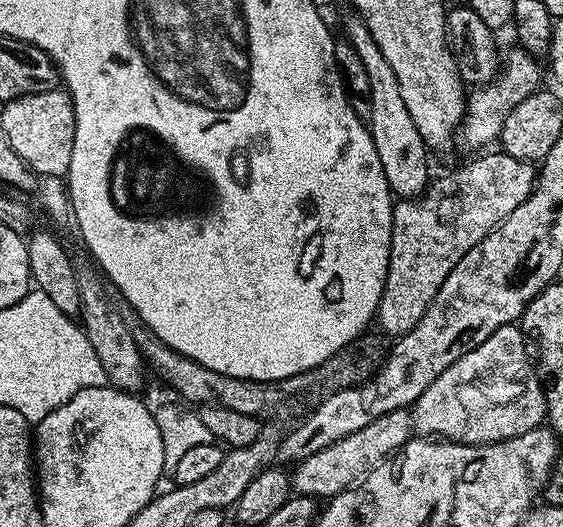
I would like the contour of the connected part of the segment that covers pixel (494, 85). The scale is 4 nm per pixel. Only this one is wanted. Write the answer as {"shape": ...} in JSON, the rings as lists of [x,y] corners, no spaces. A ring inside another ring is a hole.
{"shape":[[[513,46],[506,56],[504,53],[497,77],[490,80],[488,84],[474,87],[468,93],[465,102],[465,118],[461,121],[459,129],[459,144],[461,140],[465,148],[488,149],[492,145],[489,143],[492,140],[494,143],[500,137],[507,114],[511,114],[511,110],[515,110],[515,106],[519,106],[523,98],[527,98],[542,87],[541,68],[543,72],[542,61],[520,46]]]}

